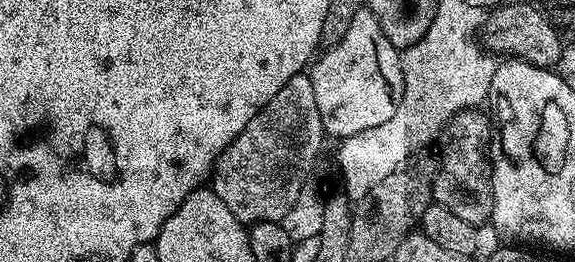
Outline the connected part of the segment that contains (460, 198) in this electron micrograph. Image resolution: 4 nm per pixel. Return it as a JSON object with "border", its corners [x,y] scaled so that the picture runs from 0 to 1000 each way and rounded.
{"border":[[[826,408],[809,416],[805,431],[795,431],[765,511],[765,542],[769,538],[769,584],[765,580],[765,611],[762,622],[762,660],[755,672],[755,767],[760,779],[779,790],[779,805],[786,805],[793,821],[800,821],[800,836],[807,836],[807,851],[821,851],[828,859],[847,855],[859,821],[859,748],[856,744],[856,584],[852,538],[852,492],[856,508],[856,462],[850,443],[838,435],[837,412]]]}

